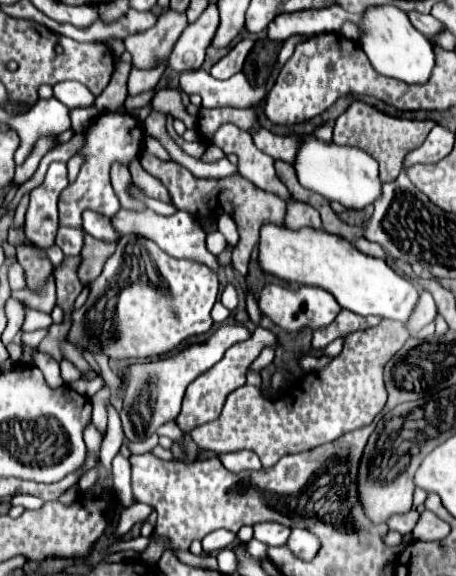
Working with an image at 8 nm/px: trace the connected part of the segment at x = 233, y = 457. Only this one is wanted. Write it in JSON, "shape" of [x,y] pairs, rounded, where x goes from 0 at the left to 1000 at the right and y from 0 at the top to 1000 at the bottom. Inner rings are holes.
{"shape":[[[520,781],[520,785],[502,785],[502,788],[480,788],[485,806],[502,816],[502,819],[533,819],[533,816],[572,816],[572,802],[564,795],[564,788],[555,788],[550,781]]]}

